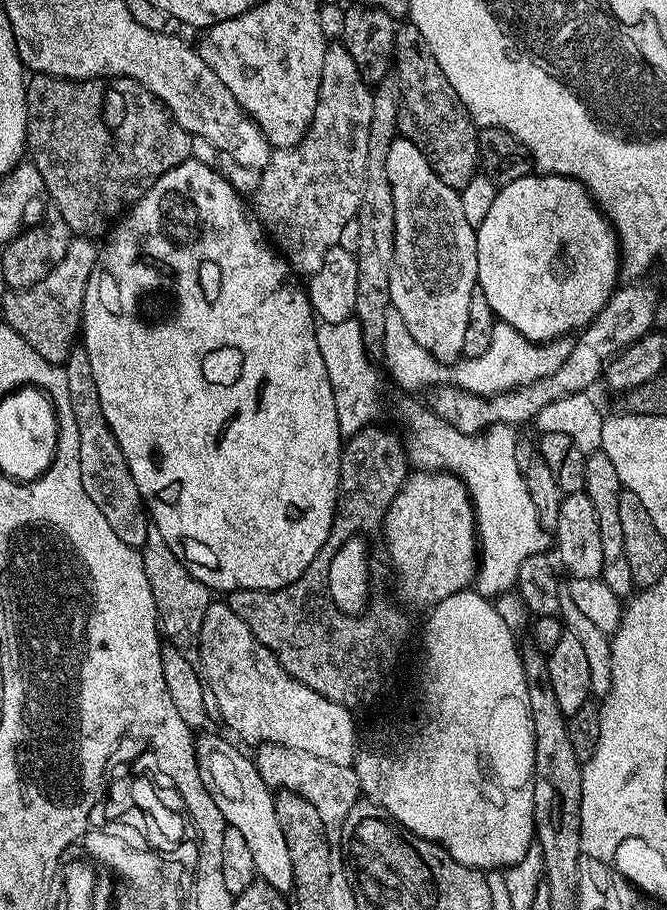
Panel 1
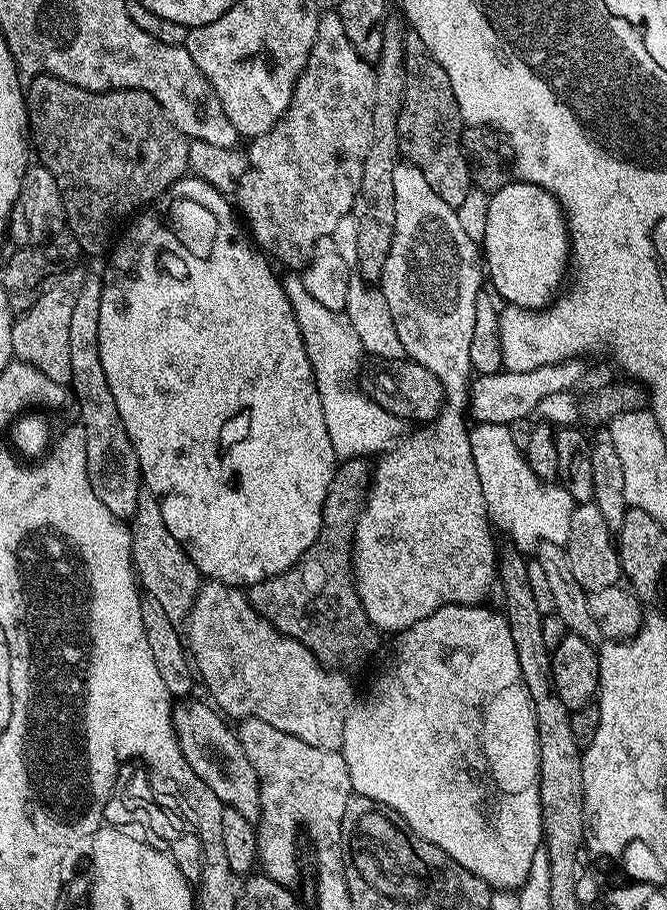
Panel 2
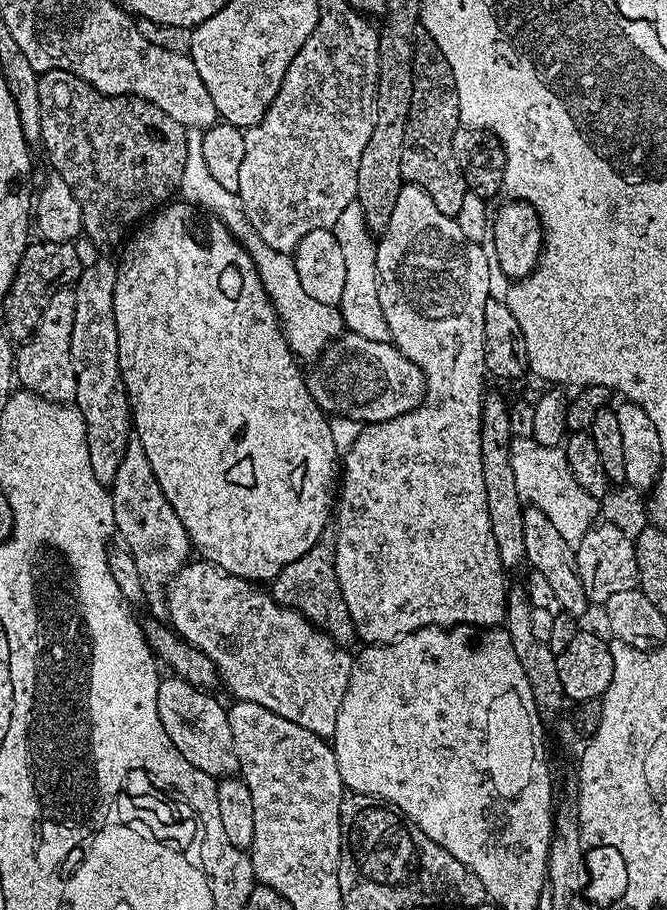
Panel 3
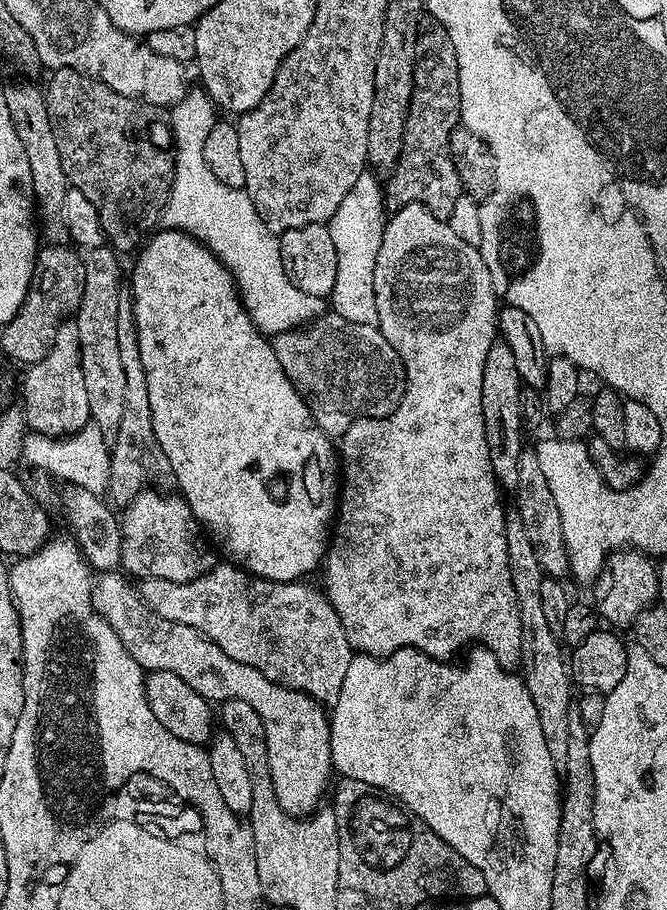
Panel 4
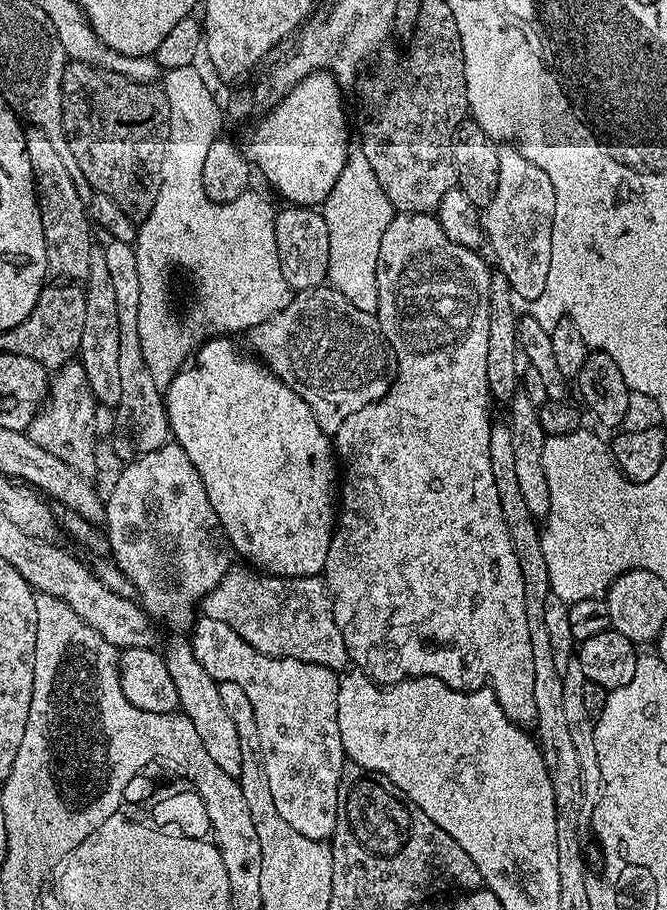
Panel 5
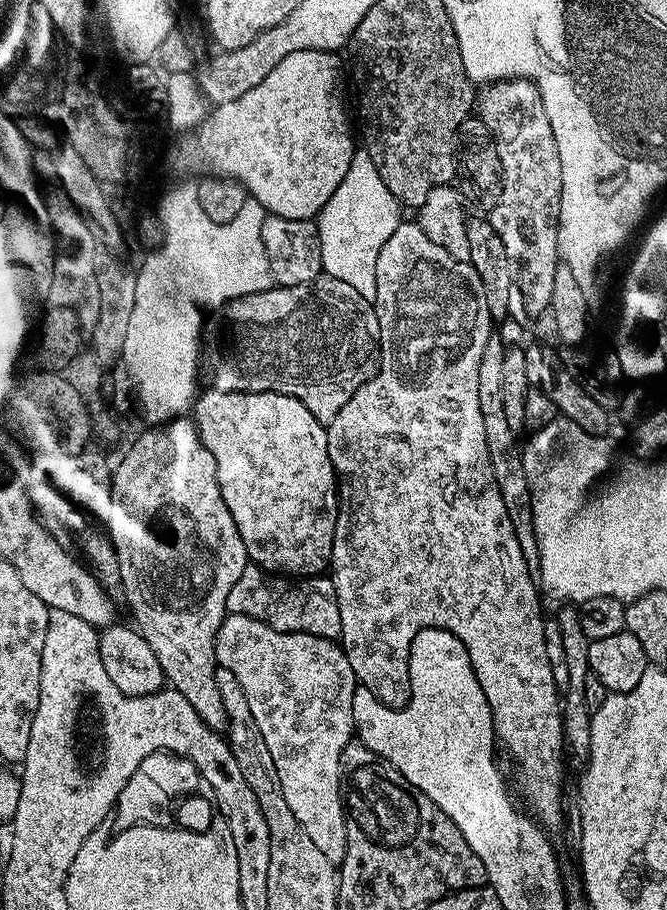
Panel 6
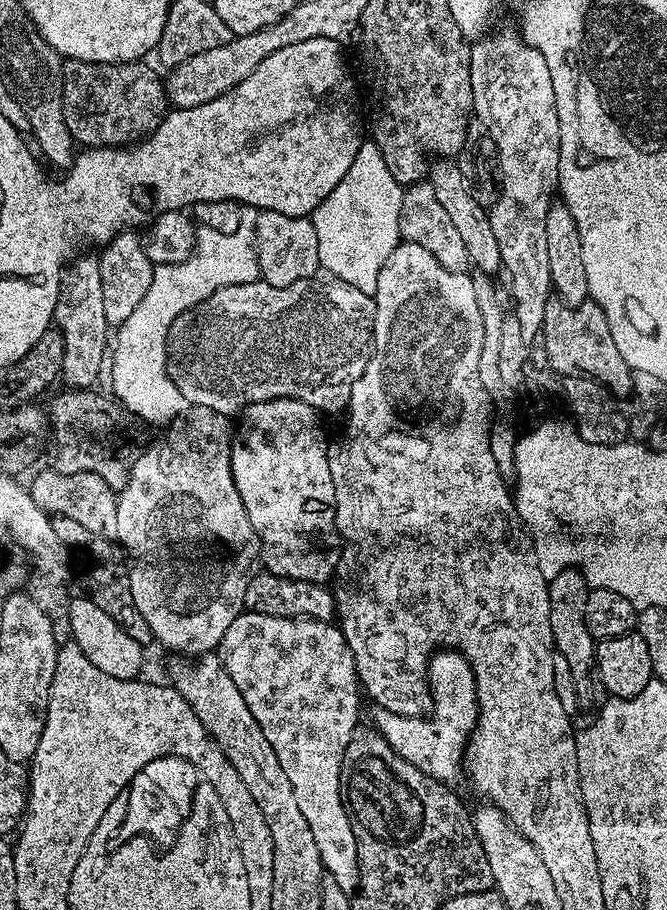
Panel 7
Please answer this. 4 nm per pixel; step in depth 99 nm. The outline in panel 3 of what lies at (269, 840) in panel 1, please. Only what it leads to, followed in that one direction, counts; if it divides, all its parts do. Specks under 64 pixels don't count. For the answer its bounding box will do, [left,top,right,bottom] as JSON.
[158,675,240,778]

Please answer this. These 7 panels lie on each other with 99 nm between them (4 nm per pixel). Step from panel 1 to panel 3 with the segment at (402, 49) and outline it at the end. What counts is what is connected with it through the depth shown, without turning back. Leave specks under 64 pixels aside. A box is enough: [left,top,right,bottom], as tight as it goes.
[400,31,469,218]

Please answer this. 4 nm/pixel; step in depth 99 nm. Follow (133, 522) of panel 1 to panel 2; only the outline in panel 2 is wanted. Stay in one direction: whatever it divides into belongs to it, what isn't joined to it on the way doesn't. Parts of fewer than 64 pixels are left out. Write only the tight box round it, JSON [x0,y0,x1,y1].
[70,275,142,518]

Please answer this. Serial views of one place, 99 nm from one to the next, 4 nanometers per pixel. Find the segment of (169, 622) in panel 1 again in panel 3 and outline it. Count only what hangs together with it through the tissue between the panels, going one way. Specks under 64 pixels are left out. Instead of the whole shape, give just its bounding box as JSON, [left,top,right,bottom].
[110,439,190,605]

